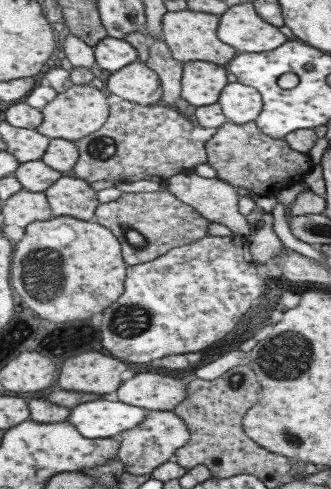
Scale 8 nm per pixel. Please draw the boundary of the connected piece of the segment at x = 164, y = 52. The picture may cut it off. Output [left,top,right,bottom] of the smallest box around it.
[144,39,182,107]

